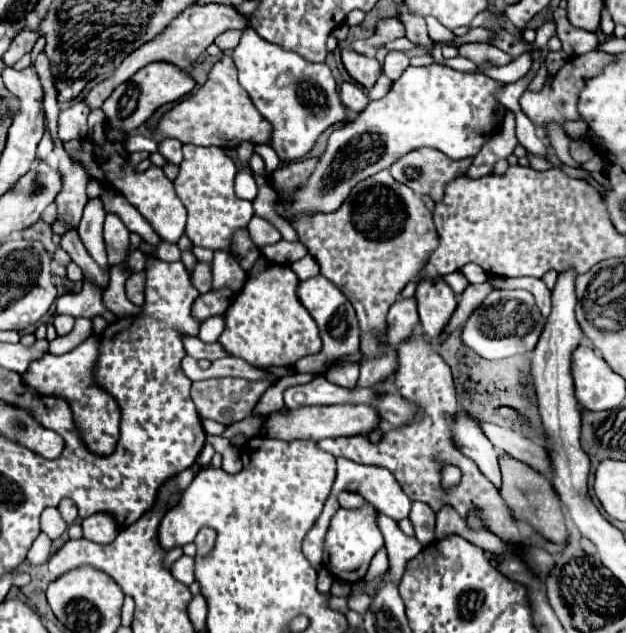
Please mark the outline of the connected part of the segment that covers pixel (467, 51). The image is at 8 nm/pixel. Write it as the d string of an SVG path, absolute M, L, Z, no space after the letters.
M462 43L458 47L458 55L472 59L474 63L482 63L482 61L494 61L496 65L506 65L512 61L512 57L508 53L504 53L502 49L488 45L488 43Z

